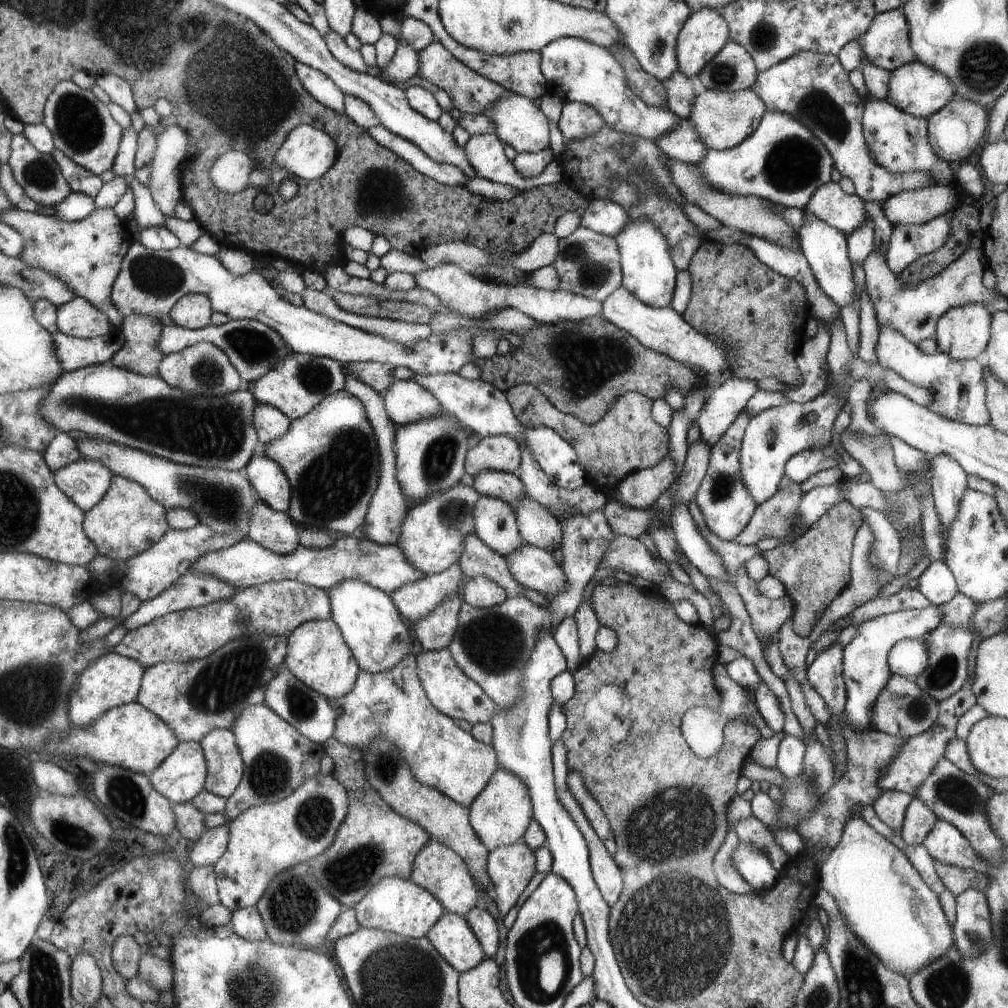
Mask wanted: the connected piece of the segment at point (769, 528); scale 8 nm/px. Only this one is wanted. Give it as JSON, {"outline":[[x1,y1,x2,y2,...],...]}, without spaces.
{"outline":[[783,474,779,485,780,487,776,490,775,495,755,507,749,522,733,542,738,545,754,545,763,538,773,537,779,543,783,543,784,541,795,540,802,535,802,530,799,528,800,524,798,523,798,504,803,492,799,488,799,483,790,481]]}

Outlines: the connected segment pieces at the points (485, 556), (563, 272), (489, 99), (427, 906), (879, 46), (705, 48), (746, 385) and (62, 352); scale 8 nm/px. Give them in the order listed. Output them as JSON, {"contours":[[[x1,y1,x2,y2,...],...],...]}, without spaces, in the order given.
{"contours":[[[466,535,458,567,467,578,487,577,505,592,507,598,523,597,524,587,515,580,507,560,483,544,477,535]],[[577,227,569,236,558,239,558,253,551,264,559,277,559,289,602,302,620,286,620,251,614,237]],[[437,40,430,42,418,52,418,61,417,76,422,77,428,83,447,93,447,96,451,99,452,108,457,109,461,113,481,115,488,109,491,109,494,103,497,103,509,94,500,84,473,72,468,66,458,61]],[[385,877,378,881,352,909,359,927,373,927,414,939,427,936,428,930,445,913,440,900,432,893,412,881,395,877]],[[901,7,876,13,868,30,861,35,861,48,866,60,888,73,916,60,910,48,909,28]],[[703,7,692,12,676,40,679,72,686,77,698,74,729,39,728,21,716,9]],[[729,377,717,388,711,388,707,391,700,411,696,416,697,426,700,430,699,441,706,443,710,448,718,442,727,427,735,420,735,417,744,410,745,403,761,388,754,380]],[[123,330,117,331,115,334,102,334,92,339,82,339,63,334,61,331,54,333,56,353,59,360,62,362,62,368,66,371,74,371,91,365,105,363,107,360,112,360,113,355,121,350,126,343,126,334]]]}

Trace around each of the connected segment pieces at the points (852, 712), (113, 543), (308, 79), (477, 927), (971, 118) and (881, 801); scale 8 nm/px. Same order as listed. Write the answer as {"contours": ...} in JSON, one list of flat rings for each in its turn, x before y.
{"contours":[[[929,604,922,609,897,611,855,625,854,637,842,650,842,677,846,696,844,702,846,719,856,733,862,733,865,729,875,729,869,720,869,709,891,676,886,656,893,643,899,639,925,637,939,623,940,616,936,605]],[[113,475,108,494,96,507,86,512,84,529,98,546,101,555,117,561,135,559,160,542,171,530,166,508,137,481]],[[303,63,296,64,296,73,301,84,315,100,333,109,333,112,344,112,344,94,329,76]],[[482,904,468,910,463,917,475,933,477,940,480,941,484,956,493,958,497,946,499,946,495,920,493,920]],[[959,96,953,99,943,108,927,118,928,143,941,160,945,162,965,161,965,158,979,146,981,136,987,126,987,112,981,105,973,101,965,100]],[[881,791,870,804,871,810,875,811,883,824,889,826,893,834,899,836,905,809,912,802,912,797,909,793,901,791]]]}

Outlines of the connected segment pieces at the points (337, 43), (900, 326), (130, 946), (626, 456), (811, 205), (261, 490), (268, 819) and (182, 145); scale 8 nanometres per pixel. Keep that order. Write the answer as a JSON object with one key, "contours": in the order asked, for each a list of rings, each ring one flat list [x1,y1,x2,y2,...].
{"contours":[[[329,29,325,33,324,39,329,52,331,52,343,66,355,72,375,76,380,80,380,70,376,66,367,66,361,58,360,52,358,51,361,44,353,33,348,32,342,37,339,33]],[[873,248,862,262,862,268,866,293,873,304,878,327,891,327,916,345,923,339,932,338,935,323,947,309,962,307,969,303,980,304,986,309,991,309,989,303,999,294,995,290,987,290,983,284,982,272,985,268,980,263,980,254,980,249,965,249,963,255,936,275,918,282,913,290,906,290,906,287,900,284,897,273,889,270,886,259,880,251]],[[121,935,115,942,113,950,115,966,127,981,138,976,141,957,141,945,133,935]],[[519,383,508,388,504,395,522,425,553,429,557,436,576,449,587,483,600,492,612,491,631,472,655,466,668,454,667,429,653,420,652,400,639,393,626,392,618,397,600,422,594,425,583,424,582,421,559,412,548,401,548,397,531,383]],[[833,181,817,188,804,210,837,229,845,238,859,229,867,216,865,202,855,194,843,192]],[[256,450,242,472,257,491,259,500,274,511,287,512,292,489,278,463]],[[318,772,311,779,297,787,277,803,260,804,247,811,228,824,228,835,225,852,214,864,220,892,221,904,230,911,243,907,253,907,262,898,268,884,278,873,295,867,320,855,336,836,336,830,348,810,348,792,344,785,331,773]],[[179,125,167,127,159,137,155,158,147,165,151,166,148,185,165,216,175,217,174,208,183,190,179,168,187,160,190,143,184,128]]]}

